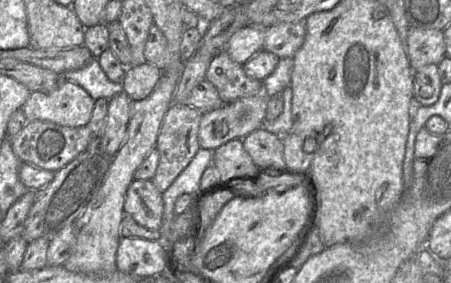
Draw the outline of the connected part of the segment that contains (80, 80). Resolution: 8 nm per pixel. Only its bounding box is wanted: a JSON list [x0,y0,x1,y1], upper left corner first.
[62,57,124,100]

